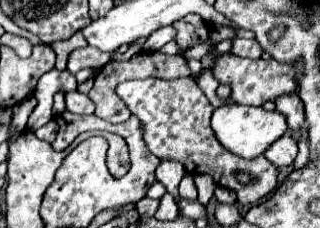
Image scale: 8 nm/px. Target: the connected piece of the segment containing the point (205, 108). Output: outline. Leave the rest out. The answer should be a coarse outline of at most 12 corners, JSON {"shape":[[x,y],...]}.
{"shape":[[192,78],[122,82],[160,160],[258,204],[276,188],[264,156],[218,144],[214,108]]}

